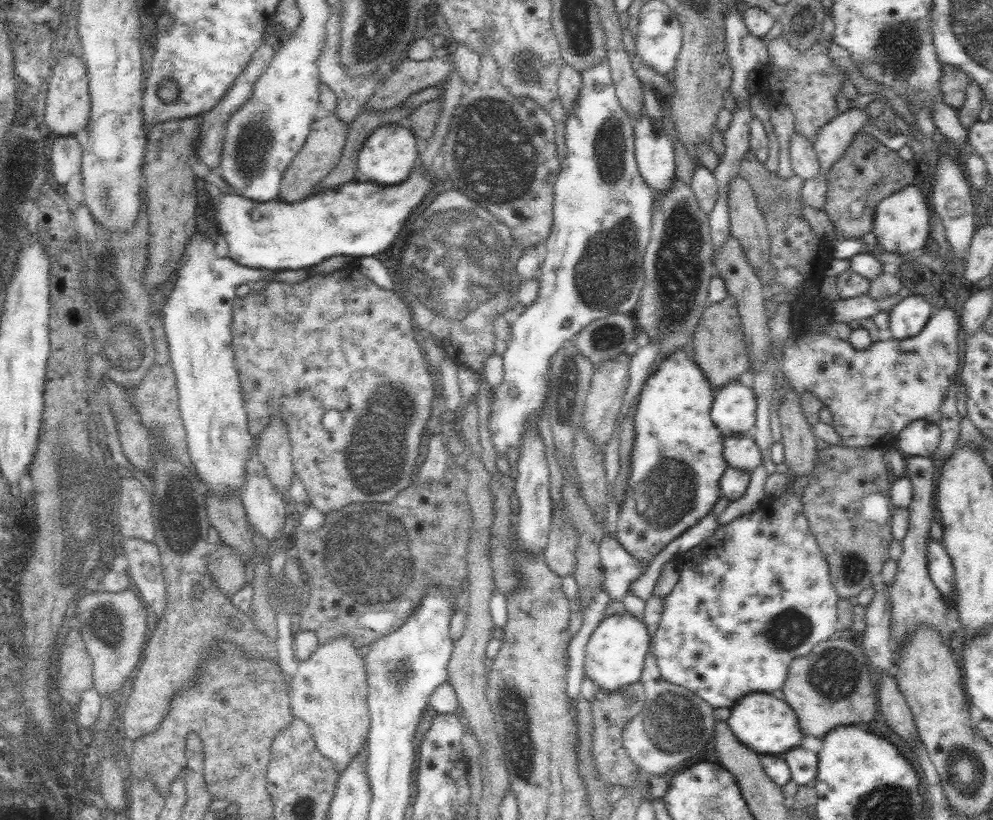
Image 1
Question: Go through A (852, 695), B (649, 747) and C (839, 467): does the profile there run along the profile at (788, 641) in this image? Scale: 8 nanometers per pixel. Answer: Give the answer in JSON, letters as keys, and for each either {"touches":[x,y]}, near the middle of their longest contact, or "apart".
{"A":{"touches":[806,654]},"B":{"touches":[659,668]},"C":{"touches":[819,549]}}

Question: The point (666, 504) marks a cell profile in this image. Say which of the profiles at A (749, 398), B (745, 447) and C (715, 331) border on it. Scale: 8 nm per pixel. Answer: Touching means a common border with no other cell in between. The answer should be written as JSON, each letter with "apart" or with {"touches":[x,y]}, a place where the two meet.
{"A":{"touches":[712,419]},"B":{"touches":[722,453]},"C":{"touches":[702,371]}}

